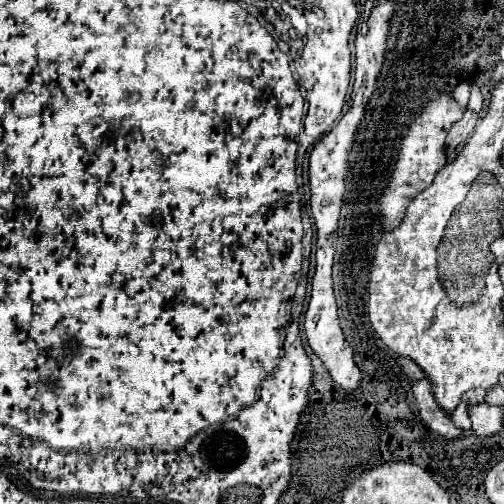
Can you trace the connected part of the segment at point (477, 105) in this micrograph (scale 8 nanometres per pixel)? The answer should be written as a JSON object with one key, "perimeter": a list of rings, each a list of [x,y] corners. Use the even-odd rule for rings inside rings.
{"perimeter":[[[471,82],[470,99],[467,108],[474,110],[476,114],[482,111],[484,97],[474,82]]]}

